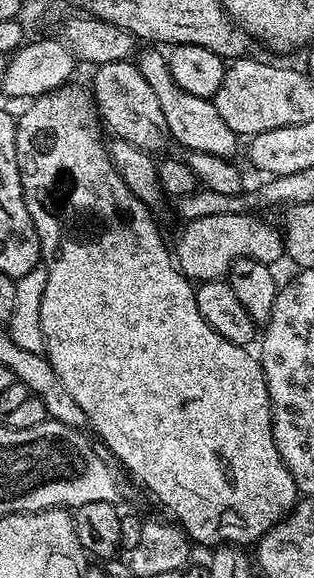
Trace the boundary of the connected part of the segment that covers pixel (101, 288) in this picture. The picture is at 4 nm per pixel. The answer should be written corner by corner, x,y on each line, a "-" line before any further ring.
65,84
41,98
31,99
25,105
28,107
16,118
16,151
24,199
38,232
42,265
46,268
46,292
42,292
40,313
44,354
54,372
58,372
62,384
66,384
66,392
70,392
70,396
78,400
78,408
86,412
88,426
94,431
95,437
103,443
106,450
108,445
107,453
121,467
124,465
173,514
169,515
184,527
193,543
200,545
201,542
207,548
227,545
244,548
247,547
247,542
255,544
265,532
279,524
296,507
298,501
294,476
290,476
274,444
272,401
266,388
262,364
253,351
251,354
248,346
226,341
218,336
218,332
214,332
214,328
210,328
210,324
206,324
206,320
202,320
202,312
198,312
196,286
176,265
169,243
168,246
164,243
164,238
152,219
153,211
142,200
138,200
138,196
134,196
130,188
126,188
126,180
122,180
122,176
114,168
105,139
100,139
101,127
98,125
91,93
85,87
83,90
80,86
72,85

